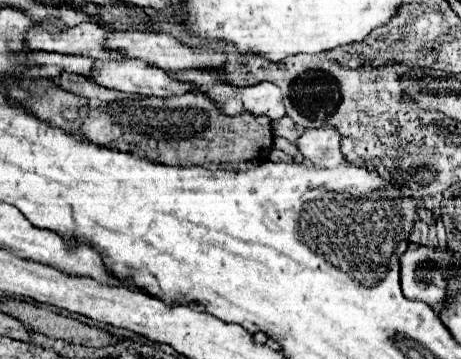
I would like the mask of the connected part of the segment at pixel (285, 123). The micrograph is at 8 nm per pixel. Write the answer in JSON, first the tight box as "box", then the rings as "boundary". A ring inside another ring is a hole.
{"box":[270,117,300,143],"boundary":[[[282,117],[282,119],[278,119],[278,121],[270,121],[270,127],[272,127],[272,133],[274,133],[274,135],[284,137],[284,139],[288,139],[290,143],[296,143],[298,137],[300,137],[290,117]]]}

